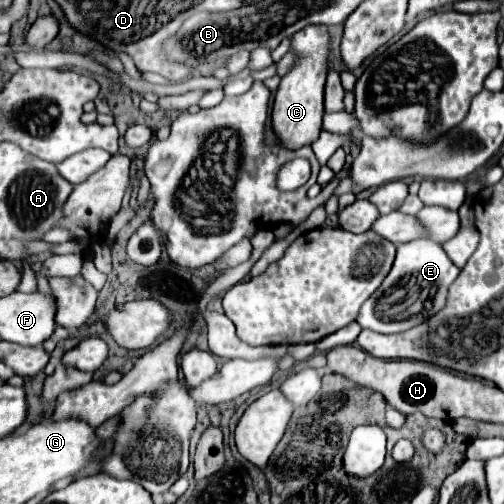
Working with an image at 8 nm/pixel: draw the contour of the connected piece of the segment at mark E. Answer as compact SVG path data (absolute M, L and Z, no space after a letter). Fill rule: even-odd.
M420 238L420 240L406 242L406 244L398 244L396 248L398 248L396 260L394 260L390 274L384 278L382 286L364 302L364 306L358 314L358 324L362 328L370 328L380 334L406 332L408 328L414 328L416 324L422 324L424 320L432 318L434 312L440 312L444 308L448 288L460 274L460 270L452 264L452 260L446 256L442 246L432 240ZM398 312L404 312L410 318L398 320ZM418 312L422 312L422 314L418 314Z

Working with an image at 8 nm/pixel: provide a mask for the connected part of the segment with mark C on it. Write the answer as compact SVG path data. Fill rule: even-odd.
M308 26L290 36L290 52L296 54L294 64L288 74L280 80L274 106L272 106L272 126L282 146L300 148L312 144L322 130L324 116L324 84L328 74L328 54L330 54L330 32L324 26Z

